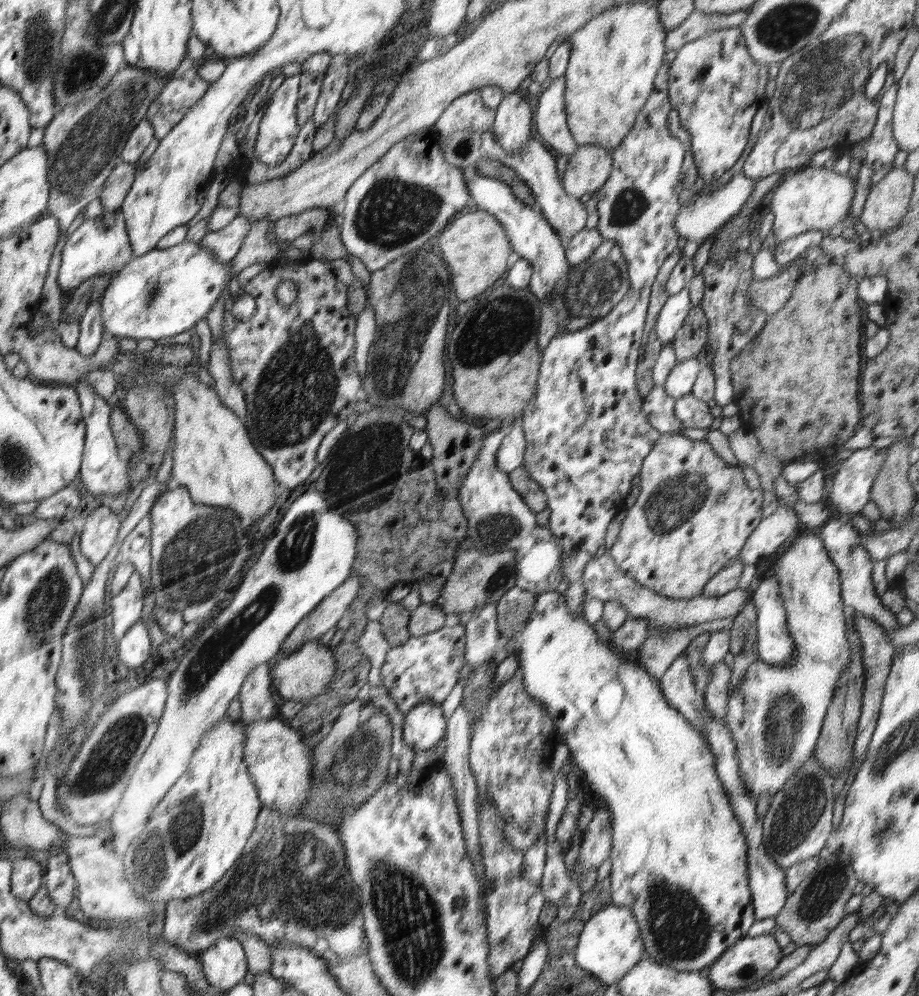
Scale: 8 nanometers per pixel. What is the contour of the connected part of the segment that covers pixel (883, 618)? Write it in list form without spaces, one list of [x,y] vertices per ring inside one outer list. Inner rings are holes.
[[[832,517],[817,533],[822,539],[830,560],[839,569],[841,598],[846,609],[854,612],[853,614],[856,616],[872,619],[884,630],[900,628],[896,615],[881,603],[880,595],[873,586],[871,575],[874,561],[870,558],[865,546],[859,541],[859,531],[843,518]]]

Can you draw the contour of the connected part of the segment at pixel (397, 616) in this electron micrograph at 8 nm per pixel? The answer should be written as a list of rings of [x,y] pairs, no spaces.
[[[391,602],[377,621],[382,625],[382,635],[391,648],[406,644],[406,640],[411,637],[407,629],[410,616],[411,612],[401,607],[398,602]]]

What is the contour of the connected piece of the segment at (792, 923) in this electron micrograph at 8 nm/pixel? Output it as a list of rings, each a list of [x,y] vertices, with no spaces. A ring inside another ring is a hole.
[[[840,851],[824,860],[788,895],[783,909],[775,917],[776,926],[784,930],[797,947],[808,944],[820,944],[847,915],[846,903],[854,894],[858,880],[848,856]]]

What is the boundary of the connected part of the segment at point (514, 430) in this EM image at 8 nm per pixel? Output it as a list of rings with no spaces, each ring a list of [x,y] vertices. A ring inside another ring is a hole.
[[[520,418],[511,420],[511,431],[502,439],[496,453],[496,468],[511,473],[520,467],[526,452],[526,443]]]

